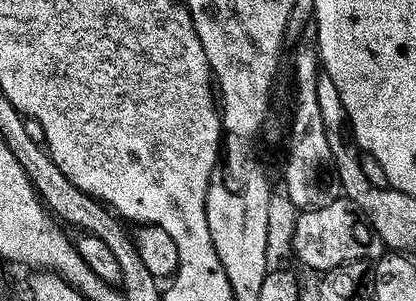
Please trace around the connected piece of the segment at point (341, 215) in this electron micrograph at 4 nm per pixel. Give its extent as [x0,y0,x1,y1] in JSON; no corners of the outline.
[293,198,386,273]

